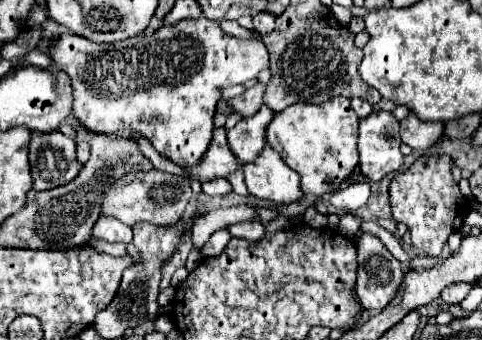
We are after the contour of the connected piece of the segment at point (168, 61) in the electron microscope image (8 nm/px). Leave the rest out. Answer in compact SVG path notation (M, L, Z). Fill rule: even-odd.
M195 18L179 20L177 24L163 24L151 36L145 36L135 48L135 38L115 44L95 44L83 36L63 32L49 56L53 62L69 74L73 82L73 116L89 130L119 134L131 138L131 132L139 132L151 140L155 150L175 164L195 164L205 154L213 134L215 104L221 98L221 90L233 84L243 84L265 68L269 68L269 54L261 40L241 40L225 34L215 20Z

